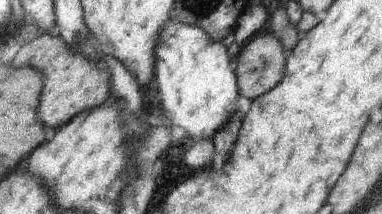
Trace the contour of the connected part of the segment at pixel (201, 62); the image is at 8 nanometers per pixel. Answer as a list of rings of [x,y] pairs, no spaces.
[[[170,16],[167,23],[164,24],[164,27],[160,30],[159,36],[156,38],[155,44],[155,63],[153,63],[152,70],[152,79],[153,79],[153,87],[150,89],[152,93],[157,93],[161,97],[161,108],[163,113],[165,113],[171,119],[171,122],[175,126],[179,126],[179,128],[183,128],[185,132],[185,136],[190,136],[194,141],[201,139],[211,139],[212,145],[214,146],[215,158],[212,160],[211,166],[215,169],[221,168],[223,162],[227,160],[227,154],[231,152],[231,147],[237,138],[237,133],[240,127],[241,117],[239,116],[239,112],[237,112],[237,104],[235,98],[237,98],[238,90],[236,85],[236,78],[234,72],[230,71],[227,66],[229,66],[230,57],[228,57],[226,48],[217,41],[211,40],[203,30],[197,28],[195,25],[188,25],[182,23],[181,21],[175,20]]]

